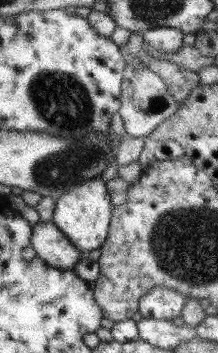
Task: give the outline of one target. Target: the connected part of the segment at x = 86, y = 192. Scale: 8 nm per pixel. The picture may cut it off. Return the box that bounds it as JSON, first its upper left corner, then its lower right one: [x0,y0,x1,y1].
[50,177,111,252]

